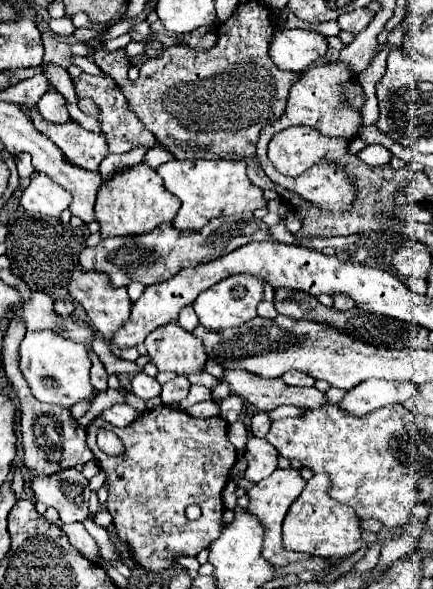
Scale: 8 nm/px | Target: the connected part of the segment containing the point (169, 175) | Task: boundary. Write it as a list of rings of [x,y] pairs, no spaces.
[[[171,160],[157,168],[165,188],[181,200],[181,208],[173,218],[177,230],[201,230],[211,218],[229,216],[237,212],[253,212],[265,208],[263,190],[253,186],[245,172],[245,162],[229,160]]]

